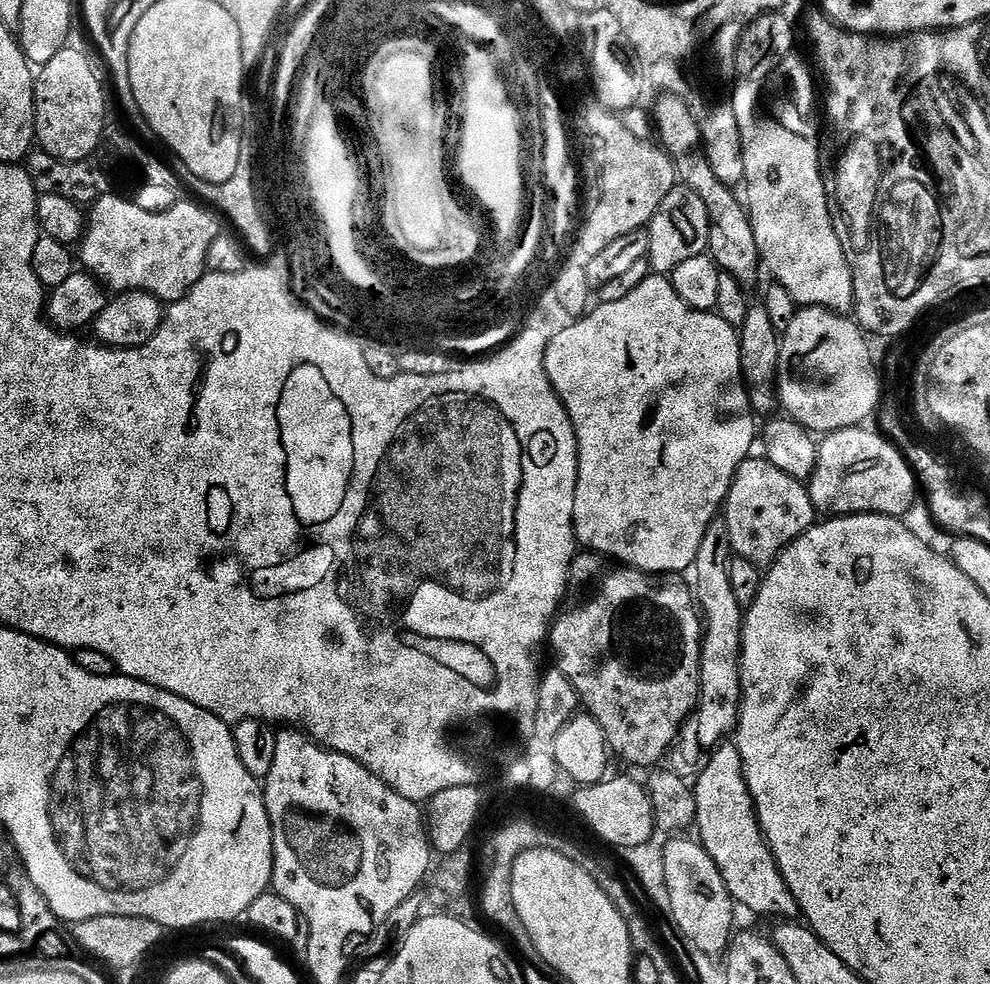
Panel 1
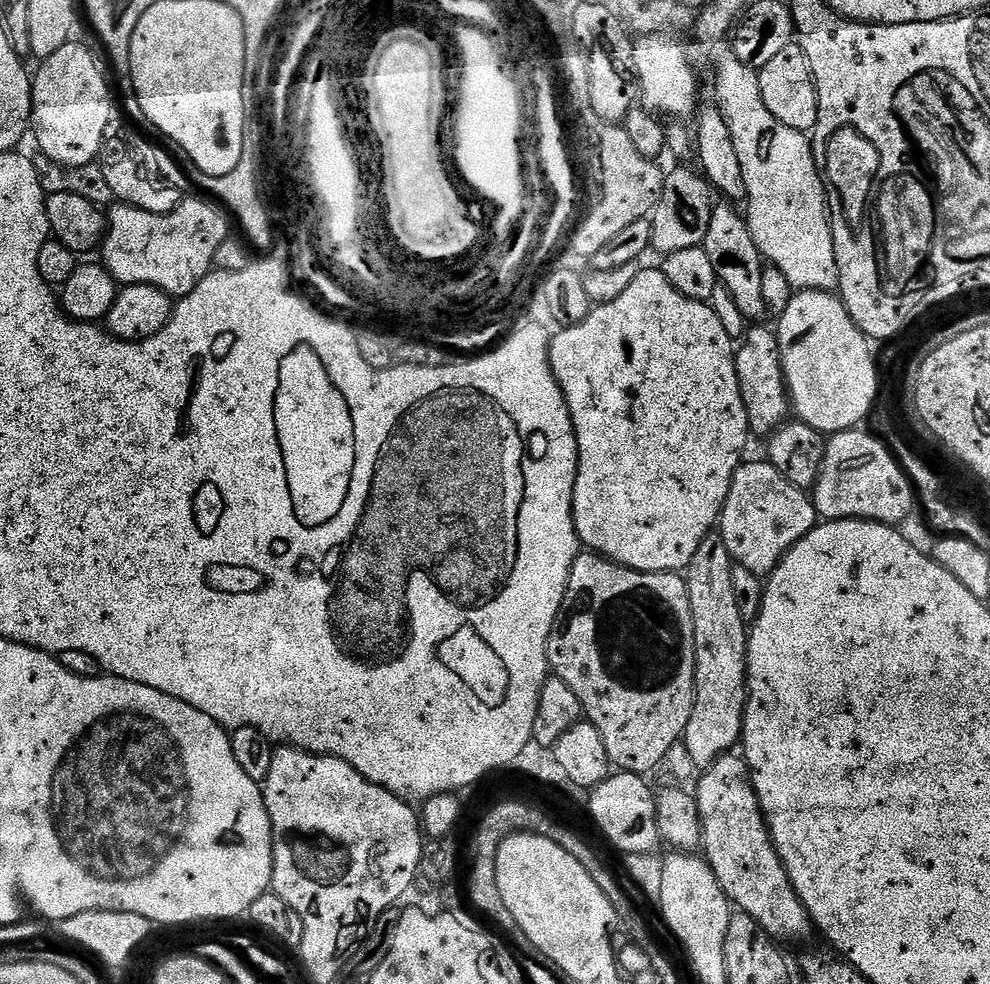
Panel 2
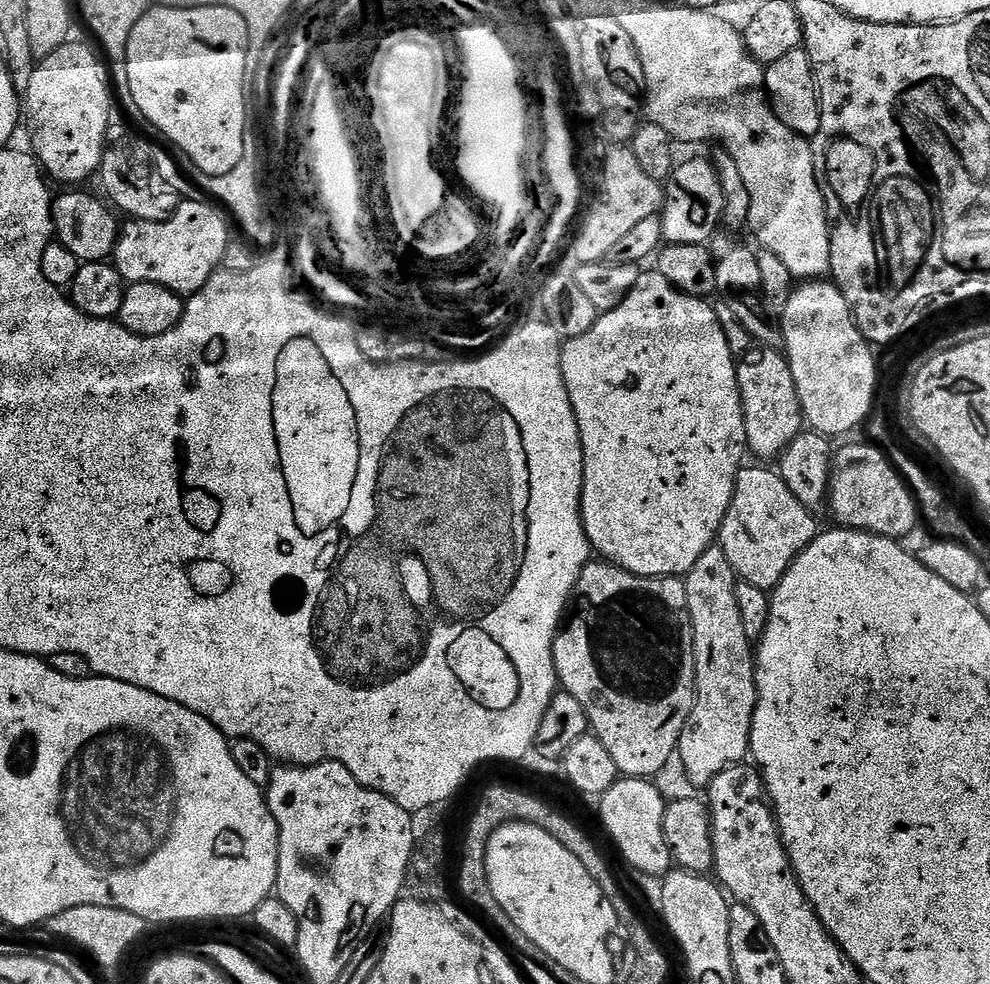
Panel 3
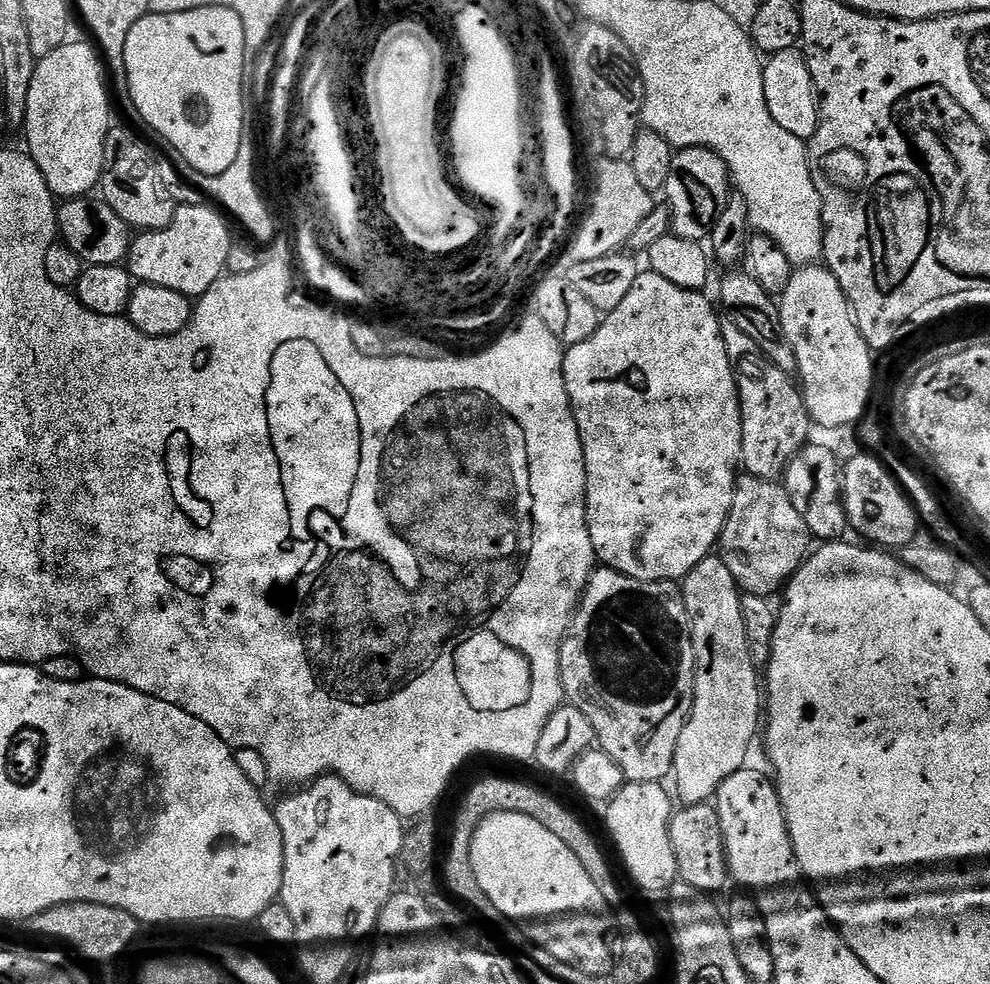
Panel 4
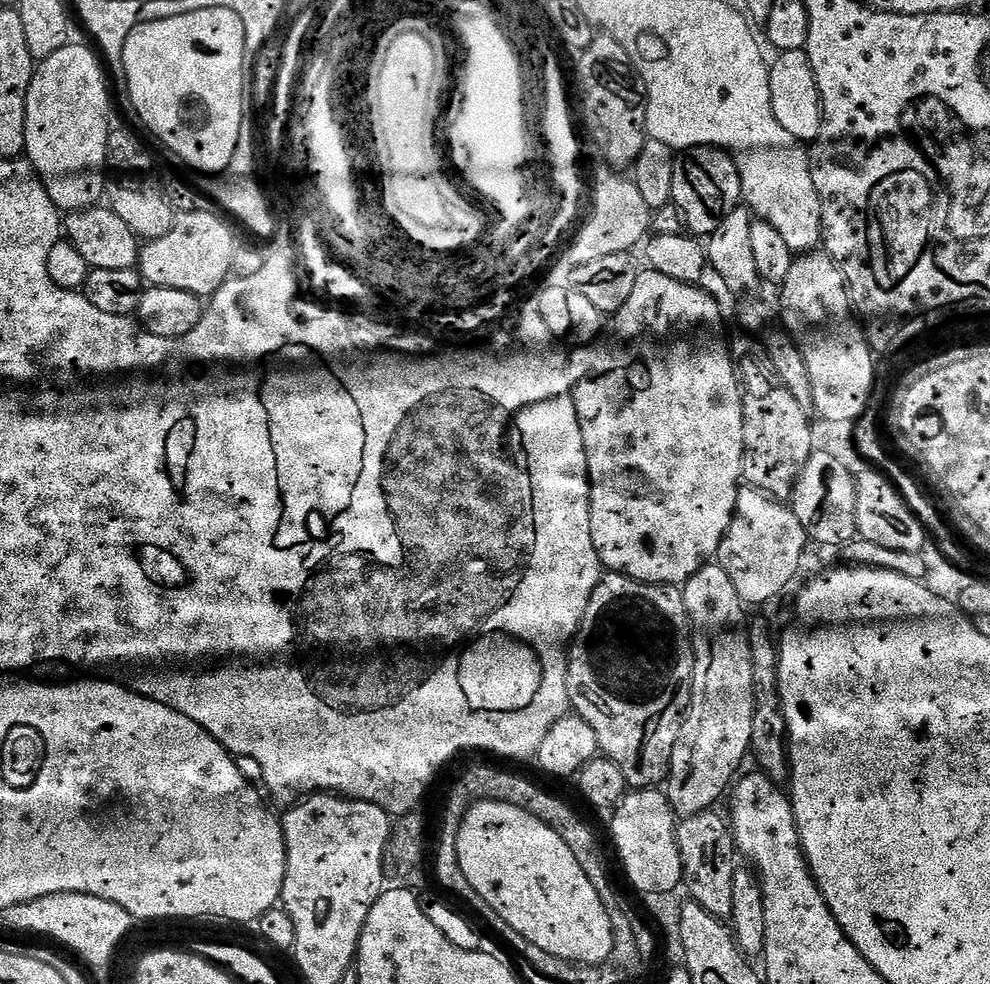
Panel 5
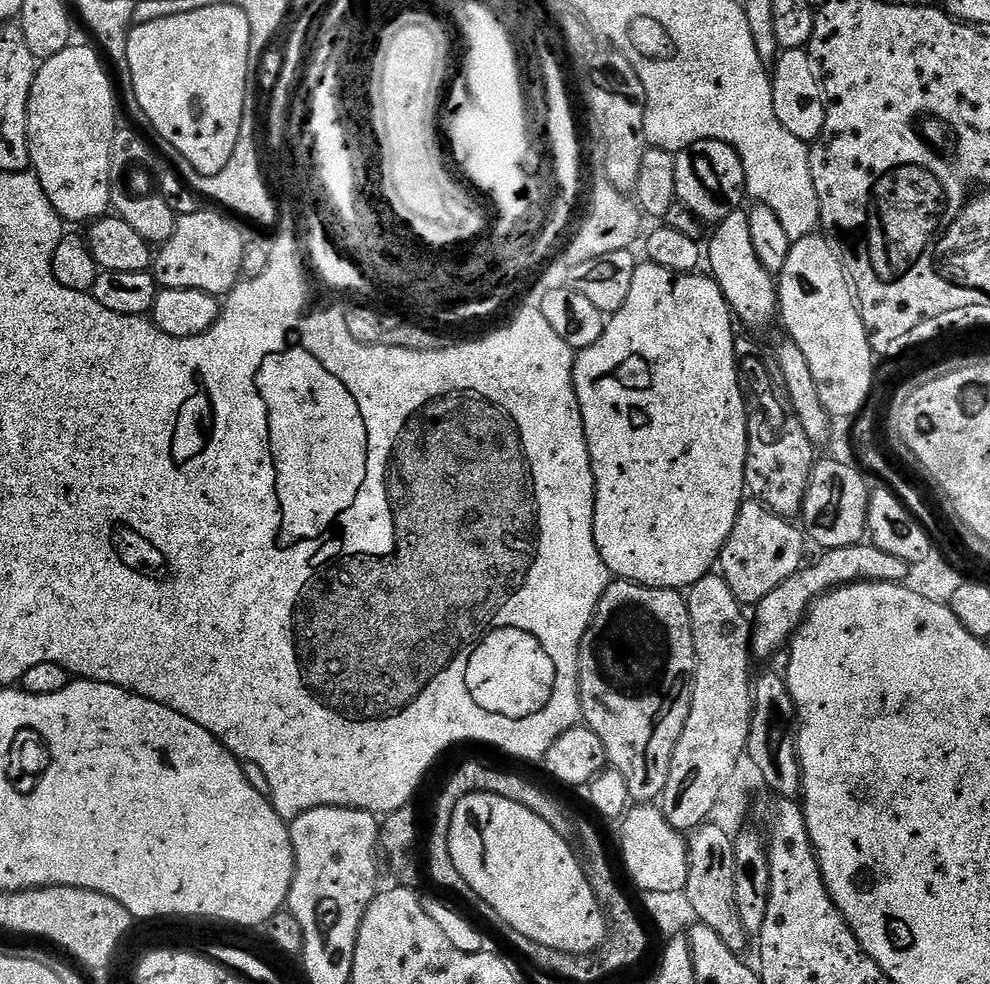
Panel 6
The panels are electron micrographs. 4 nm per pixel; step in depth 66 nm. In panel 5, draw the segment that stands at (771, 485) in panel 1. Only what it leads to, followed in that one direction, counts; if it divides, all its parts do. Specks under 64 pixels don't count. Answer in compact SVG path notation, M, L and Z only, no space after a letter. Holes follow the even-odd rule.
M741 487L734 518L722 538L715 563L726 570L738 598L745 605L768 604L788 588L804 560L804 547L810 541L802 522L785 501L775 500L757 488Z

